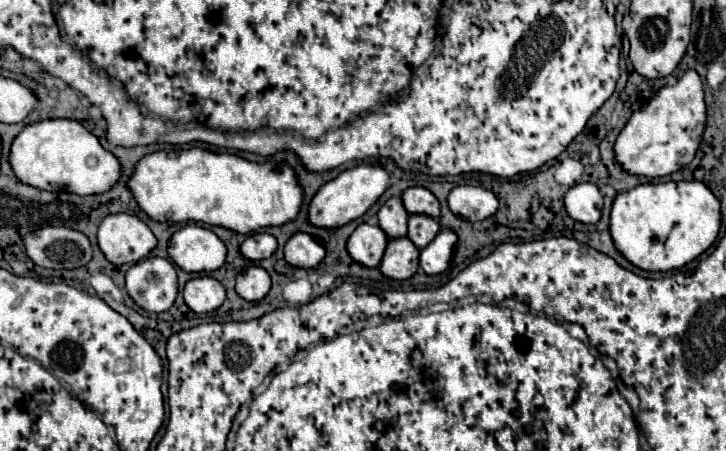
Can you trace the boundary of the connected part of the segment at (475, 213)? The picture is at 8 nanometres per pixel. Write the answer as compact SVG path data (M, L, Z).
M454 187L448 195L448 207L454 215L476 223L492 217L498 209L498 199L494 193L482 189L482 187Z

